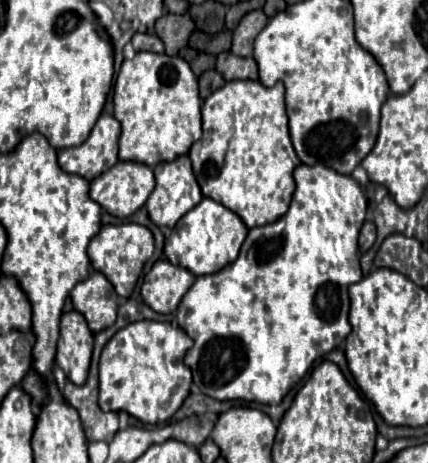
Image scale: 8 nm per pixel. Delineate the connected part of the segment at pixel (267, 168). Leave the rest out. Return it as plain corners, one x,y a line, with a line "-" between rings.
254,80
226,82
204,100
202,138
188,156
202,194
230,208
248,228
282,218
294,194
292,172
300,164
288,134
284,84
266,88

